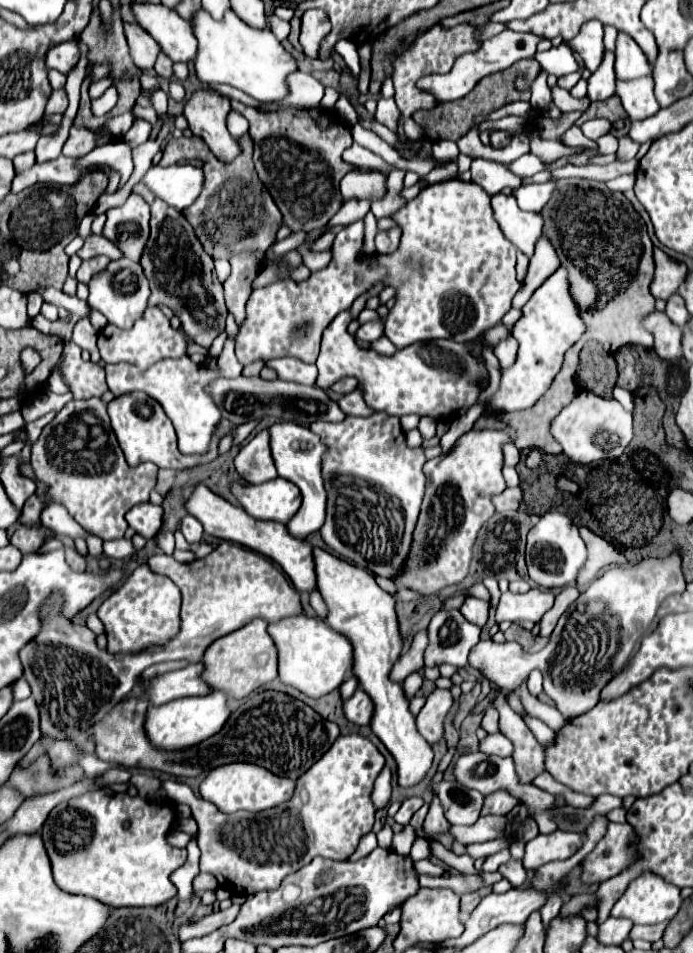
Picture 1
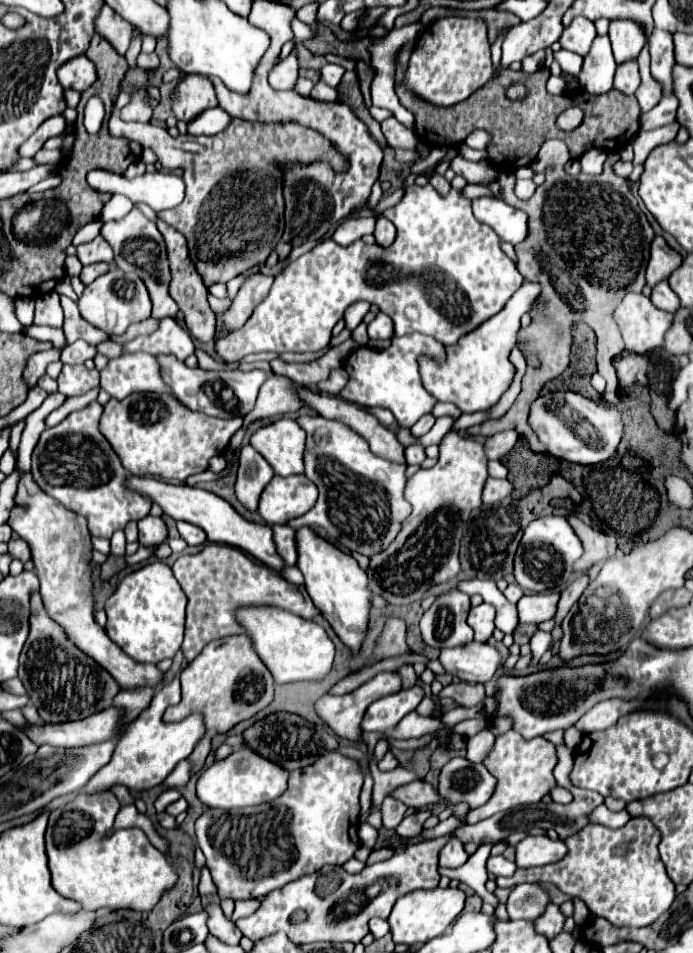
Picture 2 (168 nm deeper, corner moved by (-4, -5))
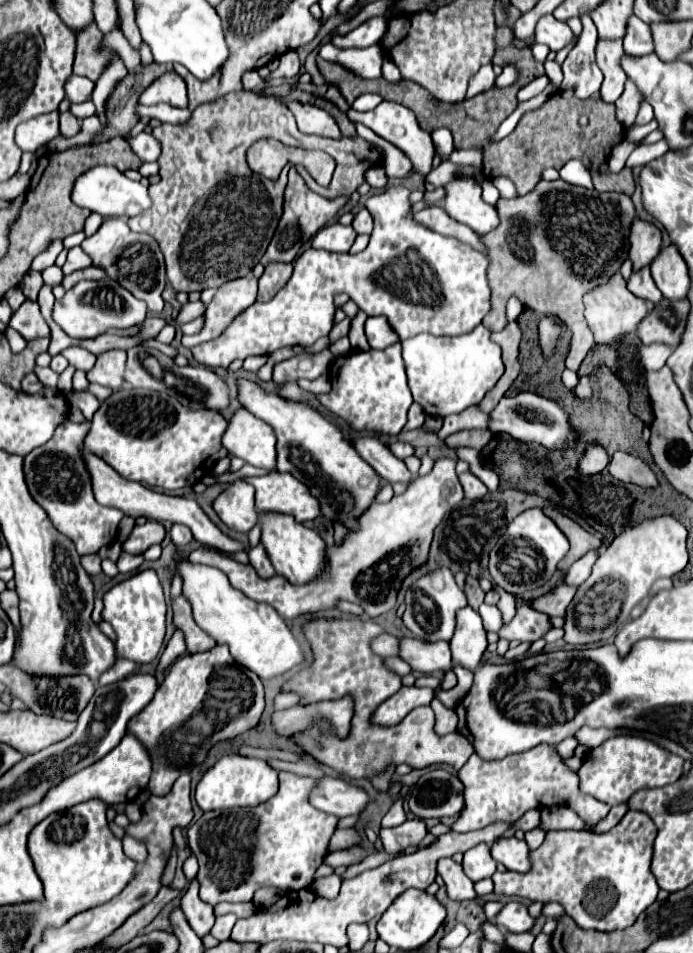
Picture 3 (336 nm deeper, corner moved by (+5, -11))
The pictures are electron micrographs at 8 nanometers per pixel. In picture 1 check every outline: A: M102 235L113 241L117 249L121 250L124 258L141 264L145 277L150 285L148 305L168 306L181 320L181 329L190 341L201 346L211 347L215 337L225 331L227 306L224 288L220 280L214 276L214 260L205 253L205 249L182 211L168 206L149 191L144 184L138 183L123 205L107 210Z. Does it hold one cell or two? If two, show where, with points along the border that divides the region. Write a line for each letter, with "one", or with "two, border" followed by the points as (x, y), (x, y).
A: two, border (132, 193), (136, 193), (149, 206), (149, 234), (141, 253), (140, 262)

